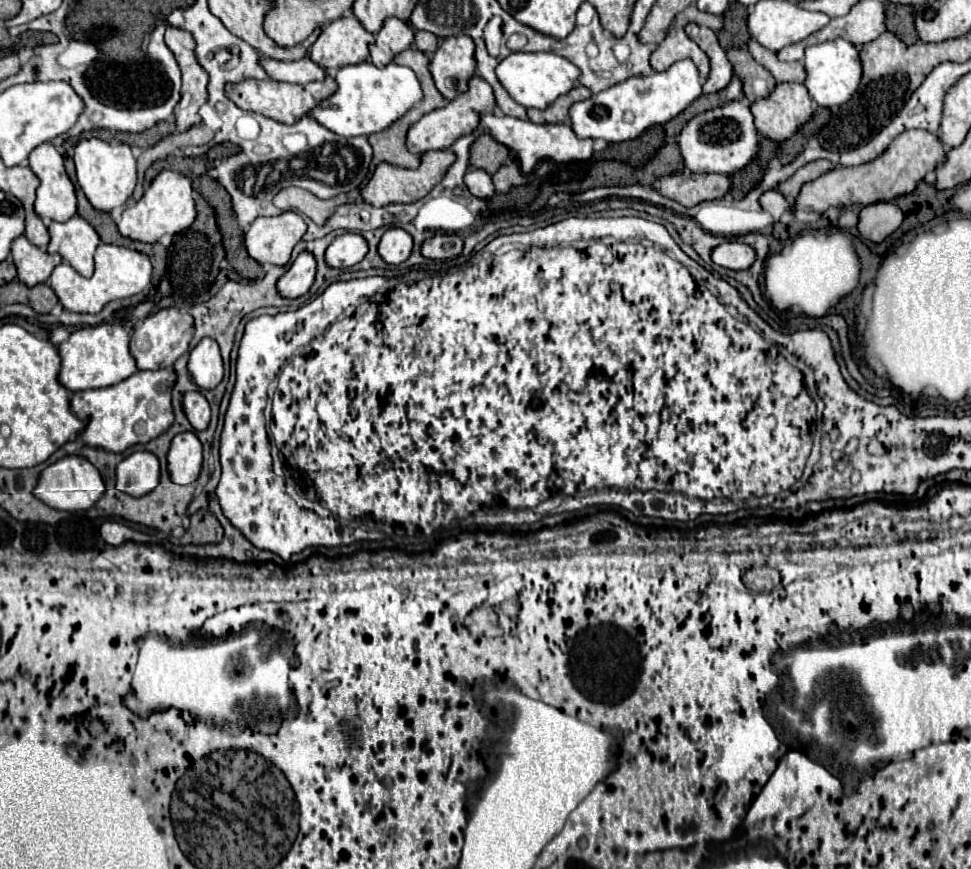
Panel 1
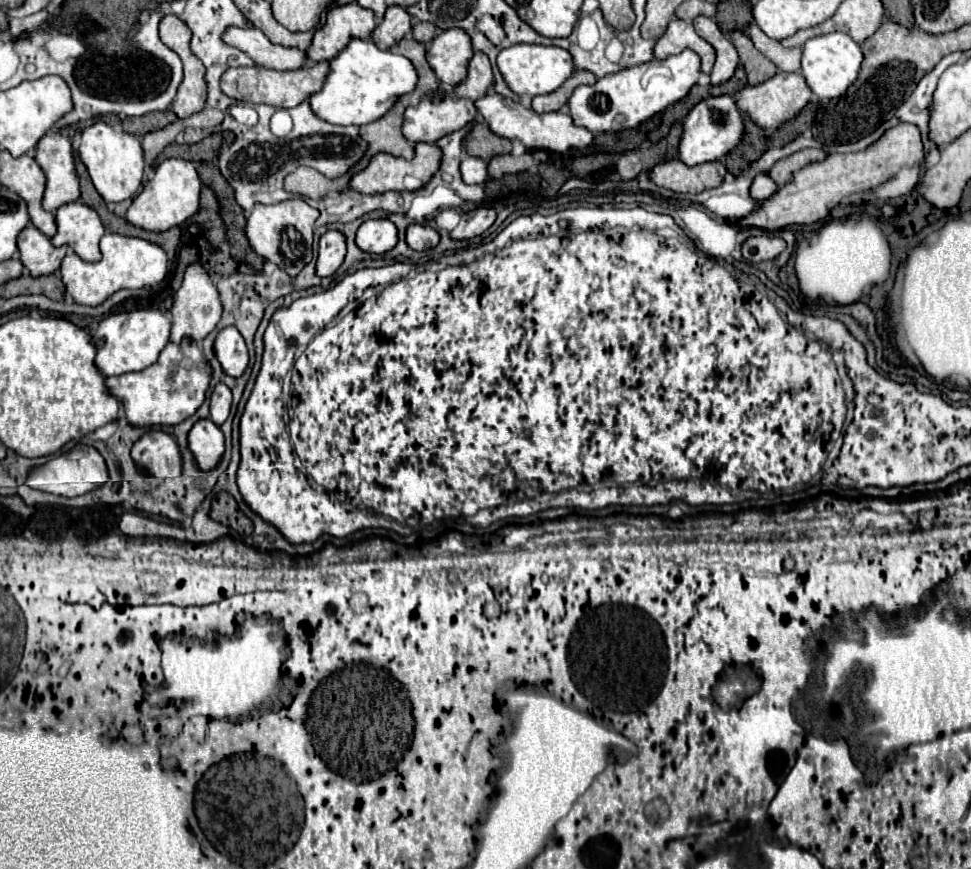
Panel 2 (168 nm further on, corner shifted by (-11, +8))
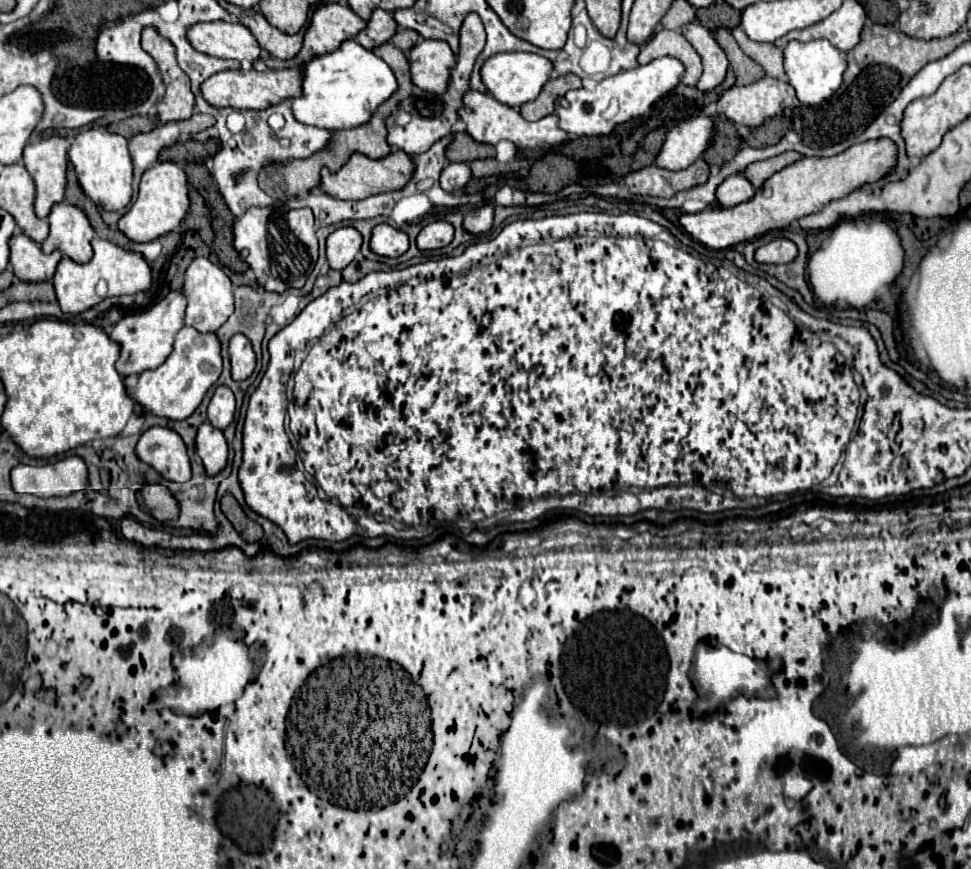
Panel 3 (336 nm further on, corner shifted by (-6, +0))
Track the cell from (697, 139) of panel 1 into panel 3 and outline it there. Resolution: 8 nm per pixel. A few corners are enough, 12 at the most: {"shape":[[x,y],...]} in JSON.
{"shape":[[695,115],[669,129],[657,165],[683,171],[711,147],[715,123]]}

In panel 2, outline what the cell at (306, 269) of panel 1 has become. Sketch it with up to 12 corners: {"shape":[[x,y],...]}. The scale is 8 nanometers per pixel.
{"shape":[[346,235],[320,237],[316,273],[332,275],[346,257]]}

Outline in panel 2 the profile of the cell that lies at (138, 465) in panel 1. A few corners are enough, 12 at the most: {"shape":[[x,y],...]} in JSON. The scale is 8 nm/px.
{"shape":[[164,431],[132,447],[136,465],[166,479],[182,473],[178,443]]}

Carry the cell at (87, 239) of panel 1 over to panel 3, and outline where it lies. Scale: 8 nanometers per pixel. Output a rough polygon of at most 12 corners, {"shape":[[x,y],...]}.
{"shape":[[57,203],[43,251],[89,263],[93,227],[79,207]]}

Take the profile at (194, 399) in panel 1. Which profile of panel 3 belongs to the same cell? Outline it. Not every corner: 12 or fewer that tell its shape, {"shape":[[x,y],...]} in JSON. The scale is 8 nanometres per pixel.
{"shape":[[229,387],[215,389],[207,415],[221,431],[233,421],[235,397]]}

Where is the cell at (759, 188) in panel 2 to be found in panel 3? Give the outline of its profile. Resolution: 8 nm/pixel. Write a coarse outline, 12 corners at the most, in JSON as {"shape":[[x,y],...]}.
{"shape":[[731,175],[717,189],[725,207],[745,203],[755,189],[743,175]]}

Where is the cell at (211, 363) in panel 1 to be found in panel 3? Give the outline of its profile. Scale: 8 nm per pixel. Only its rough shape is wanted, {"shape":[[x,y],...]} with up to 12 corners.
{"shape":[[245,335],[229,341],[231,377],[247,379],[255,369],[255,353]]}

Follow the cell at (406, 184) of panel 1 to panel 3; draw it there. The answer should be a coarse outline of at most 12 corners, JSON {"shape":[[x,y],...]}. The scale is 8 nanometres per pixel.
{"shape":[[405,151],[385,159],[353,153],[321,189],[335,199],[367,199],[403,189],[415,163]]}

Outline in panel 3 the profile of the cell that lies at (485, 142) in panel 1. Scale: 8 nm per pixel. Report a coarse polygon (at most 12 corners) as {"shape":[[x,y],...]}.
{"shape":[[455,133],[447,147],[449,161],[471,163],[495,157],[495,147]]}

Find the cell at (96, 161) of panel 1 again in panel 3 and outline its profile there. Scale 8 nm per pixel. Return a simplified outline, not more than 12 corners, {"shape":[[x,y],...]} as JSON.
{"shape":[[85,129],[69,147],[79,185],[103,211],[131,201],[127,139]]}

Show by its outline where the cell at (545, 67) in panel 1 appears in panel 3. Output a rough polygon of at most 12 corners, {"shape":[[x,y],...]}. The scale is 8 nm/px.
{"shape":[[527,52],[493,55],[481,67],[491,95],[521,107],[551,79],[553,63]]}

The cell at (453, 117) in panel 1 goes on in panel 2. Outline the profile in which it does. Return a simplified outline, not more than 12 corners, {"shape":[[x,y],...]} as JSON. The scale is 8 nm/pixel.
{"shape":[[482,51],[452,93],[428,93],[404,111],[408,141],[436,143],[474,121],[492,87]]}

